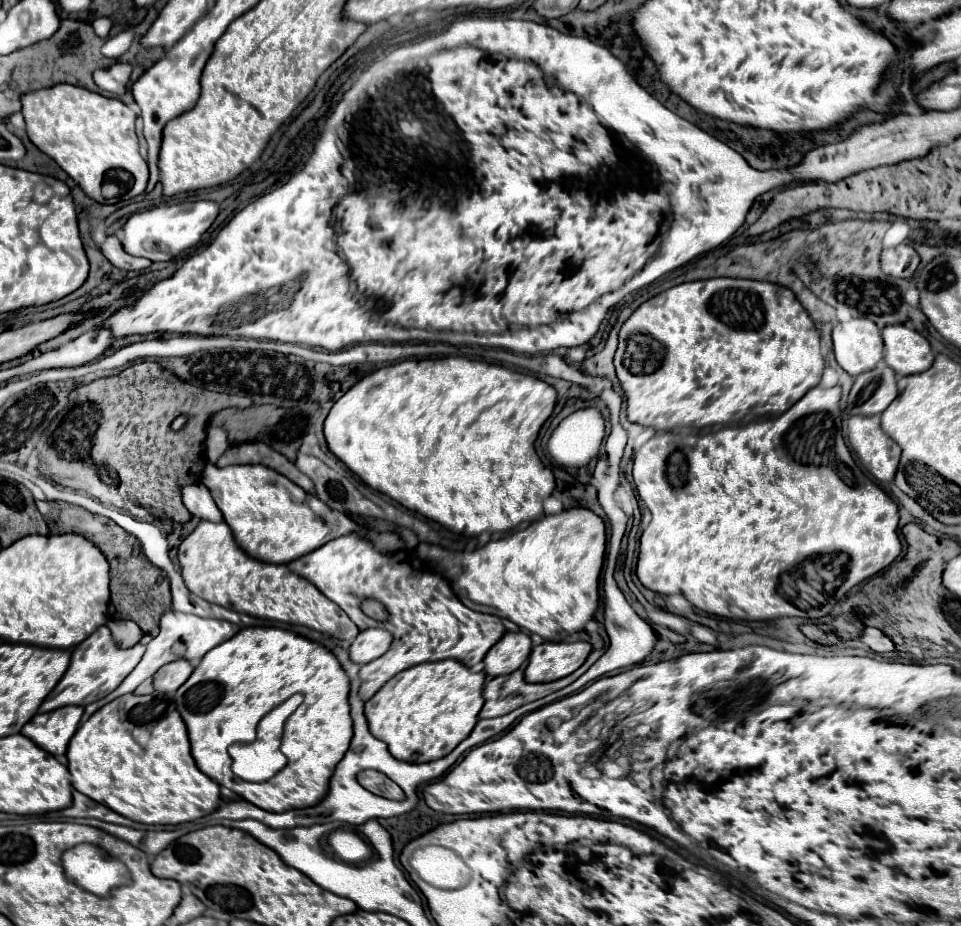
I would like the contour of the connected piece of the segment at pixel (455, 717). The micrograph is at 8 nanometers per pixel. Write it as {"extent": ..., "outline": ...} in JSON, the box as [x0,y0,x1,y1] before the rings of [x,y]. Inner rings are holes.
{"extent":[366,660,486,762],"outline":[[[440,660],[432,664],[418,664],[400,674],[392,676],[368,702],[366,702],[366,718],[370,724],[370,732],[388,744],[394,758],[404,762],[430,762],[442,756],[448,756],[460,740],[464,740],[478,722],[478,712],[484,706],[482,690],[484,690],[486,674],[472,672],[468,666],[456,660]]]}

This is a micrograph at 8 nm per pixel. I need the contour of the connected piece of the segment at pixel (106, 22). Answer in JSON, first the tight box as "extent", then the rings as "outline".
{"extent":[92,17,113,39],"outline":[[[103,17],[94,20],[92,26],[98,36],[106,39],[109,36],[113,23],[109,18]]]}

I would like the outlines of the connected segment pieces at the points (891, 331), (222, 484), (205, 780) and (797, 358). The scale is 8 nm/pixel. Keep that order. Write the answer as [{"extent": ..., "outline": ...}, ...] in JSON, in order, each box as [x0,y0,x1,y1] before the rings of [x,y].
[{"extent":[882,324,934,378],"outline":[[[904,324],[886,326],[882,330],[882,340],[884,360],[896,372],[898,378],[926,372],[934,362],[934,354],[928,340],[916,330],[906,328]]]},{"extent":[202,462,406,564],"outline":[[[208,462],[202,474],[202,484],[212,492],[212,498],[224,514],[224,520],[230,526],[238,546],[248,556],[262,562],[288,564],[348,532],[360,532],[378,550],[387,554],[394,554],[406,547],[397,534],[377,533],[360,528],[358,524],[350,522],[346,514],[328,508],[314,494],[304,492],[294,482],[262,464],[218,468]]]},{"extent":[66,694,220,824],"outline":[[[126,694],[126,696],[120,696],[120,698],[112,700],[112,702],[108,702],[104,708],[94,712],[78,728],[78,732],[70,740],[66,756],[68,756],[68,770],[72,774],[72,786],[78,792],[86,794],[88,798],[92,798],[92,800],[112,808],[114,812],[118,812],[118,814],[134,820],[134,822],[140,822],[140,824],[182,824],[182,822],[192,822],[192,820],[198,820],[198,818],[202,818],[206,814],[212,814],[220,804],[220,788],[218,788],[218,784],[198,770],[198,766],[196,766],[196,762],[194,762],[194,758],[190,754],[190,742],[188,742],[188,732],[186,732],[184,720],[180,718],[180,714],[178,714],[178,710],[176,710],[176,706],[172,702],[168,698],[164,698],[164,696],[158,696],[158,694],[152,694],[152,696]]]},{"extent":[614,278,824,432],"outline":[[[710,278],[710,280],[686,282],[642,302],[620,328],[618,350],[614,354],[614,366],[616,366],[616,376],[628,398],[628,420],[634,424],[640,424],[642,432],[644,428],[654,428],[656,432],[672,432],[678,428],[704,428],[708,424],[736,422],[744,418],[752,408],[758,408],[758,406],[764,406],[764,414],[770,412],[770,416],[778,416],[778,414],[784,414],[792,404],[796,404],[808,390],[812,390],[820,382],[824,372],[824,360],[820,354],[820,334],[816,332],[808,312],[796,300],[794,292],[780,284],[740,280],[740,278]]]}]

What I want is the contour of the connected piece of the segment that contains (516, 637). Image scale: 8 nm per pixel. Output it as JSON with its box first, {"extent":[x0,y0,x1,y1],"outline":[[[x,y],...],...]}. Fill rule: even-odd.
{"extent":[484,632,532,676],"outline":[[[506,632],[496,646],[492,646],[484,658],[484,672],[488,676],[500,676],[500,674],[512,674],[518,670],[530,656],[532,644],[528,634],[524,632]]]}

